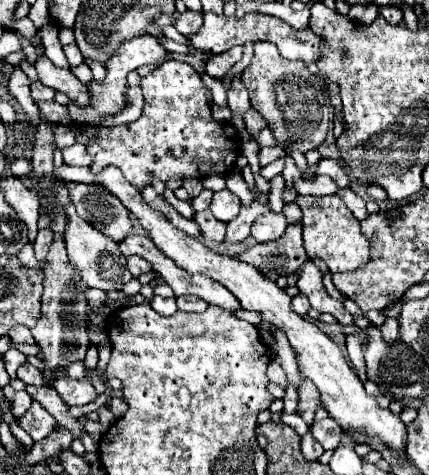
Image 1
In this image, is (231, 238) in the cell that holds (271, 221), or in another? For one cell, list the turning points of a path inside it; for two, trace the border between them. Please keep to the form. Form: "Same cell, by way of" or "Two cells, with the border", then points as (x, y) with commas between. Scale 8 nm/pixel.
Two cells, with the border (251, 235), (251, 225), (254, 224), (254, 222), (262, 214), (265, 214), (266, 212), (268, 212), (268, 210), (270, 210)

